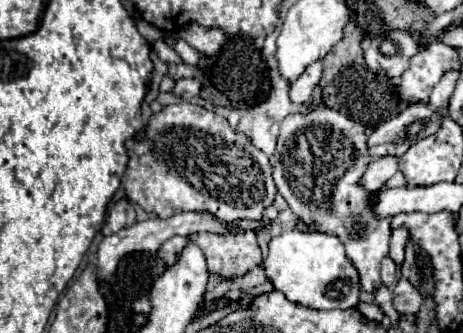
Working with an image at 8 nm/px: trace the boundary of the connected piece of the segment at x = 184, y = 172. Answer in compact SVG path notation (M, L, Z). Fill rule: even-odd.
M170 105L160 113L154 113L140 139L130 139L128 169L122 177L122 187L128 199L136 201L148 213L156 213L160 219L168 219L184 211L208 211L224 225L232 227L236 221L264 221L264 209L274 203L276 187L272 181L272 165L268 155L252 145L252 141L236 133L228 119L208 111L200 105Z

